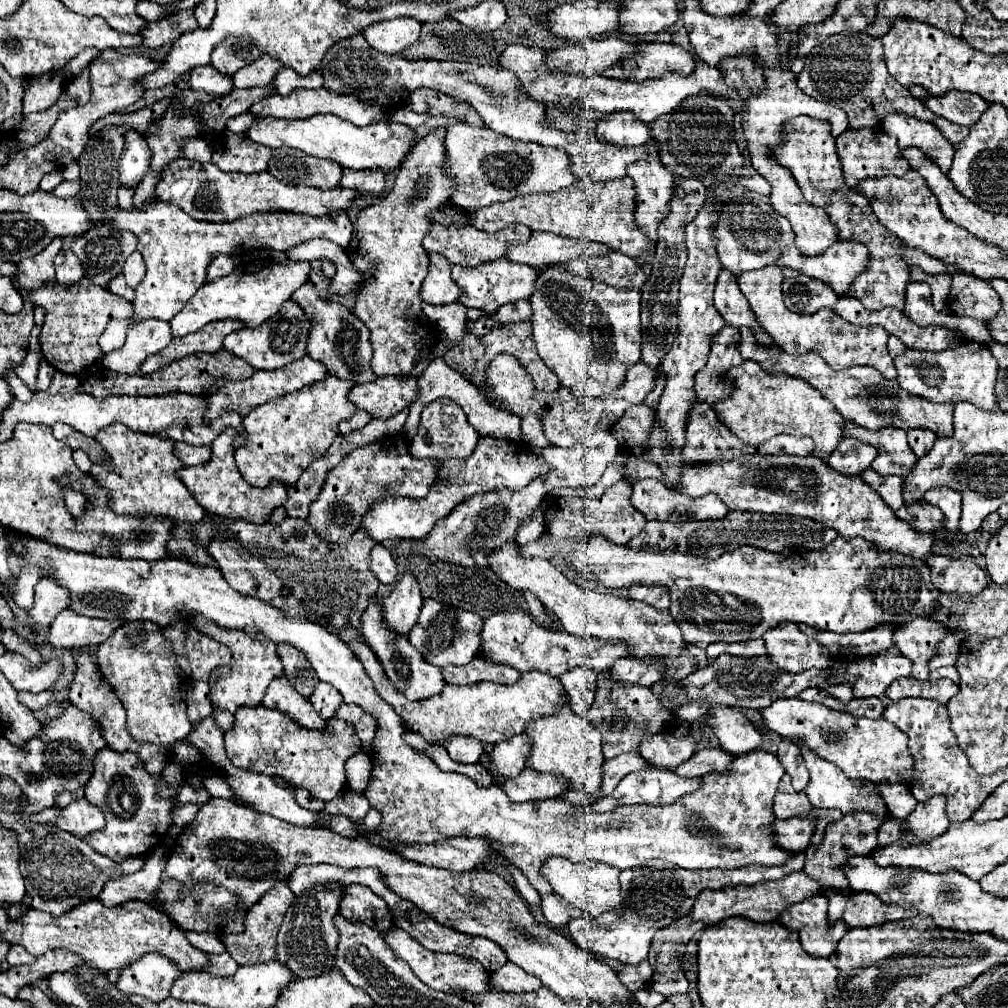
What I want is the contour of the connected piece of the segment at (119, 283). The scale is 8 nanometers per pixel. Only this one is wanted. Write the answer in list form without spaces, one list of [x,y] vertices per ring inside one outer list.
[[[117,275],[117,277],[109,283],[109,291],[115,293],[115,295],[119,295],[119,297],[125,297],[127,301],[133,301],[133,297],[135,297],[135,291],[125,283],[123,275]]]

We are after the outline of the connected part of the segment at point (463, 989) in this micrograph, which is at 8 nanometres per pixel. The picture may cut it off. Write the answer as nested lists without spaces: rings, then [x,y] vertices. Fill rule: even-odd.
[[[393,927],[393,929],[389,929],[389,933],[381,933],[381,937],[397,957],[403,957],[403,961],[409,963],[413,973],[417,973],[417,977],[427,987],[431,987],[435,991],[455,993],[459,997],[485,993],[487,983],[489,983],[489,973],[485,973],[485,969],[481,969],[481,965],[477,965],[477,961],[465,961],[465,957],[457,957],[457,953],[429,951],[419,941],[413,941],[413,937],[409,933],[405,933],[401,927]]]

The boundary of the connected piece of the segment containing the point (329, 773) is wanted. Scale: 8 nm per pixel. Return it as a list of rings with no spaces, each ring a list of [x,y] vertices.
[[[255,705],[253,709],[237,709],[235,725],[225,733],[227,757],[239,769],[253,773],[279,775],[297,787],[309,789],[315,797],[329,801],[345,785],[345,763],[359,751],[359,737],[353,733],[353,725],[331,717],[325,729],[301,729],[297,721],[285,717],[281,711]]]

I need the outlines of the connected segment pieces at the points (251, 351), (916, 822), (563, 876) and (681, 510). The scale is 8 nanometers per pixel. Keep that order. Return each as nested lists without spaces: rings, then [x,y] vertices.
[[[287,301],[277,313],[277,317],[269,317],[265,325],[259,325],[253,329],[245,327],[245,329],[239,329],[237,333],[229,333],[223,341],[223,349],[249,361],[255,369],[279,369],[307,353],[305,351],[307,333],[309,333],[309,317],[303,313],[303,309],[297,303]]]
[[[933,797],[925,803],[917,803],[917,809],[905,819],[909,835],[901,833],[901,841],[933,841],[949,827],[945,815],[945,797]]]
[[[549,857],[541,867],[541,875],[549,881],[553,891],[575,907],[587,911],[591,917],[597,917],[609,909],[621,909],[620,872],[619,868],[605,863],[571,863],[565,857]]]
[[[637,481],[633,485],[631,501],[633,501],[633,507],[639,509],[649,521],[651,519],[659,519],[659,521],[689,521],[689,519],[697,519],[697,521],[703,521],[703,519],[723,519],[729,513],[727,505],[713,493],[707,493],[703,497],[693,499],[693,497],[685,497],[683,493],[679,493],[675,489],[669,489],[661,481]]]

